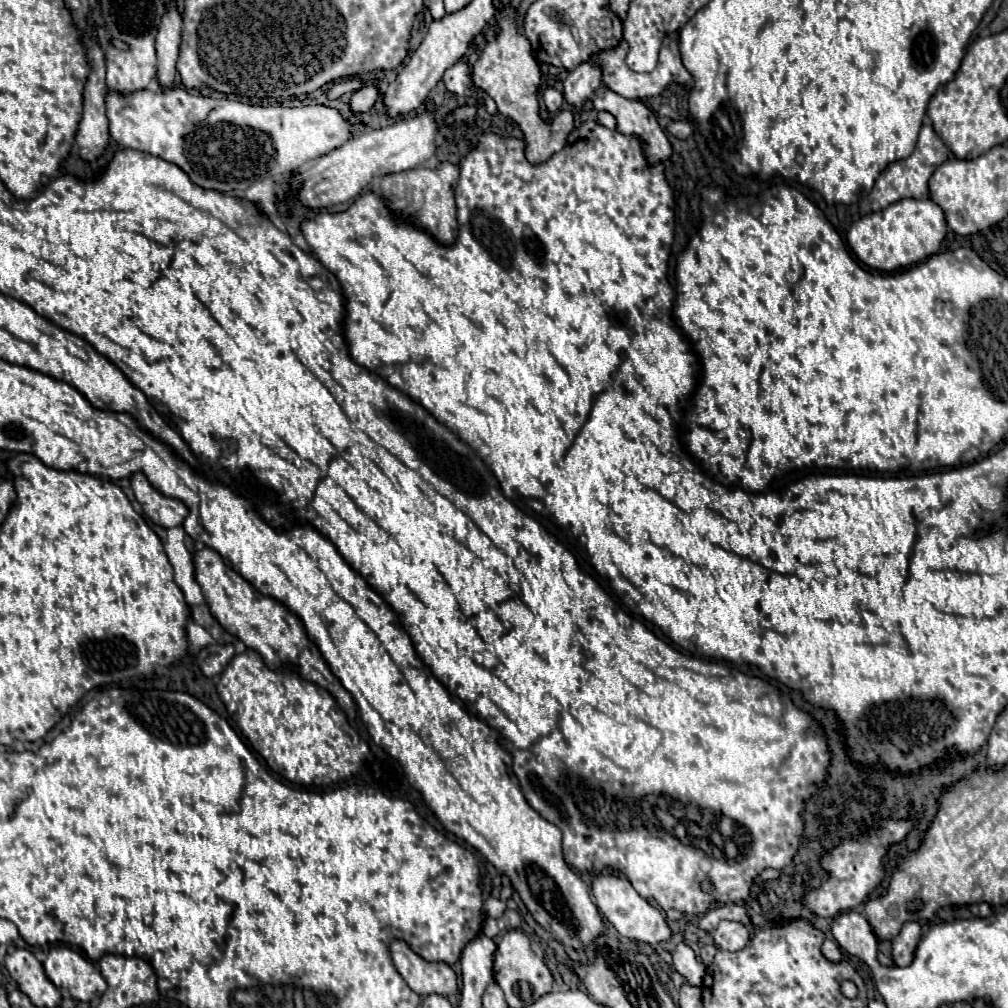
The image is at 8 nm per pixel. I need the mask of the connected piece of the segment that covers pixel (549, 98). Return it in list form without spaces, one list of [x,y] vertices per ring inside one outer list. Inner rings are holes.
[[[546,87],[544,93],[542,93],[542,99],[544,99],[544,103],[546,103],[550,113],[556,113],[562,107],[562,103],[564,103],[564,95],[558,89],[554,89],[554,87]]]

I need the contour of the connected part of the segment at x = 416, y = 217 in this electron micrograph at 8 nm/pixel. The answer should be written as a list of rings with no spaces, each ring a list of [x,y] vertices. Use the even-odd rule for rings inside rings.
[[[446,161],[434,169],[420,167],[420,169],[384,175],[382,177],[382,189],[384,189],[382,195],[388,201],[388,207],[392,211],[400,213],[404,219],[424,227],[440,243],[454,243],[456,233],[458,233],[456,201],[454,201],[456,183],[458,183],[458,167]]]

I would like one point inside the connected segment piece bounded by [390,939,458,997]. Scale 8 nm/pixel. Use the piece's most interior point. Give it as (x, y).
(425, 977)

